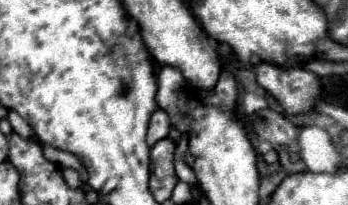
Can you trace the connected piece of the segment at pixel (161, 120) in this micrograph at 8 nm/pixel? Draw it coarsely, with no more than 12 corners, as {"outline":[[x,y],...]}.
{"outline":[[156,109],[148,127],[148,147],[168,137],[170,119]]}

